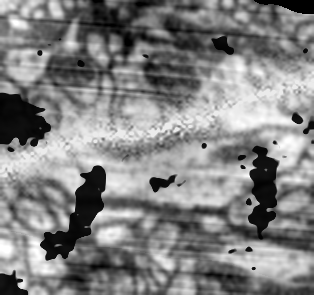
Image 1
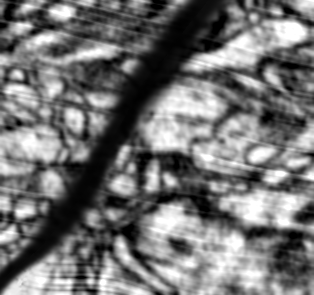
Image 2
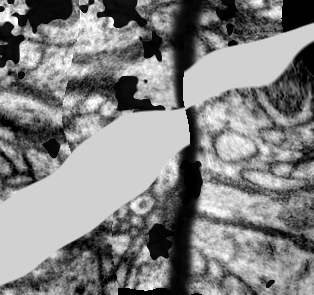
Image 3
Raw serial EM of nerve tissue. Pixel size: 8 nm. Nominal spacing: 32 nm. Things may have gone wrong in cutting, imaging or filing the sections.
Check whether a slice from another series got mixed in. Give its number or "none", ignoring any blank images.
none

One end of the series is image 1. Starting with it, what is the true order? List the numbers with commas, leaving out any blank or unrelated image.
1, 3, 2

